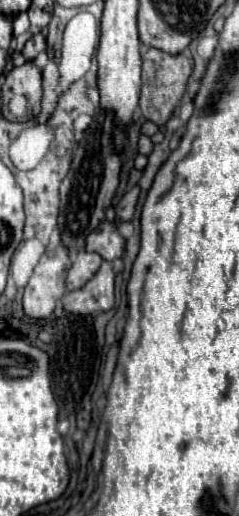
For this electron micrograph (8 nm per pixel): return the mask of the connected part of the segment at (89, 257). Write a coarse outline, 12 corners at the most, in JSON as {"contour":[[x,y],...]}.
{"contour":[[81,251],[67,275],[67,291],[81,289],[103,257]]}

